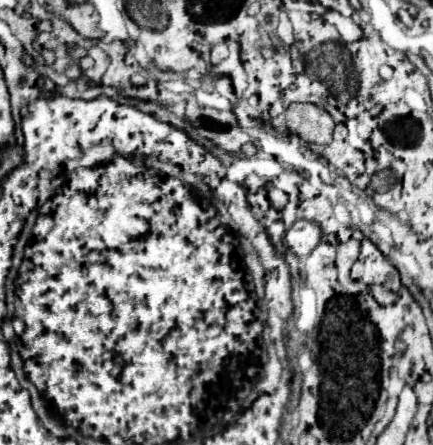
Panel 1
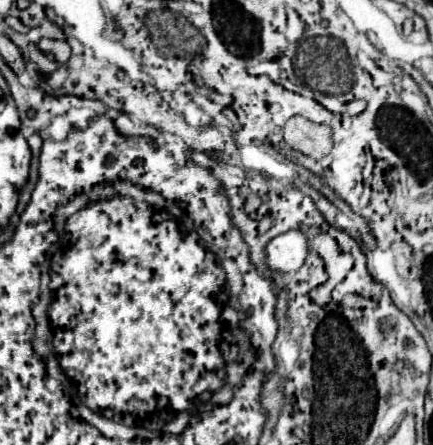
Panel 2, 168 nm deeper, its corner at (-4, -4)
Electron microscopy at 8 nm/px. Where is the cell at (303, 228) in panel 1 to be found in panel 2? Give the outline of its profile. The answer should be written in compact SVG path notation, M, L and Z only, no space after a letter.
M300 231L282 233L266 245L264 253L266 253L268 269L290 275L302 267L306 255L308 255L306 237Z

